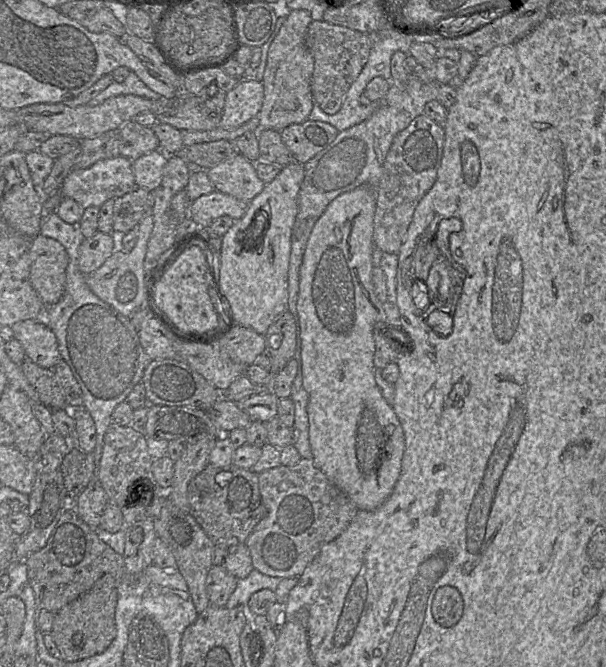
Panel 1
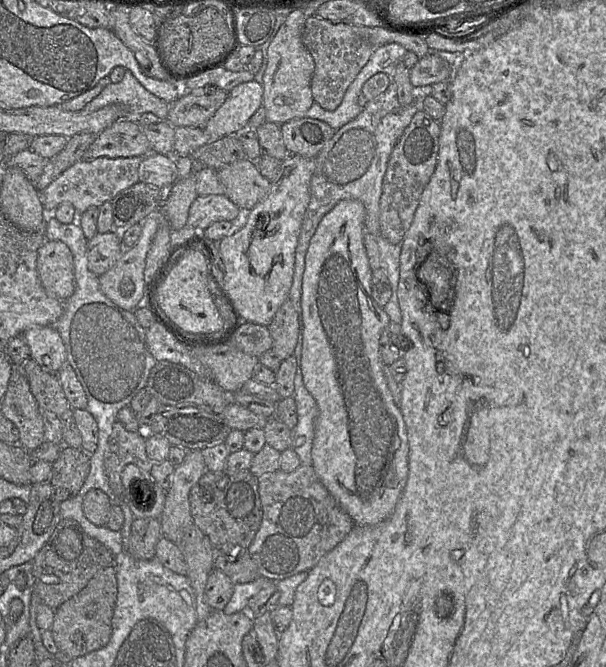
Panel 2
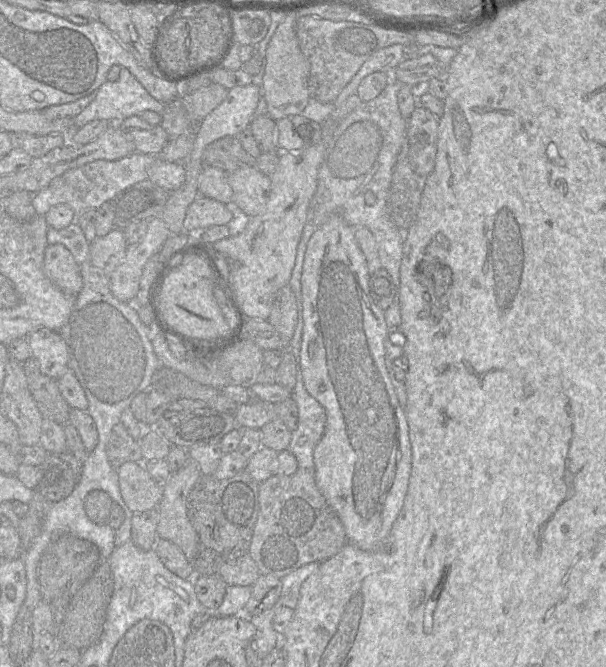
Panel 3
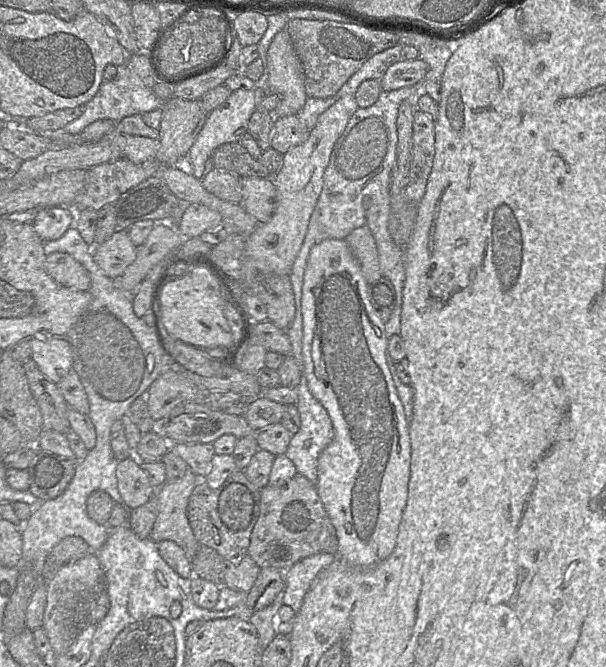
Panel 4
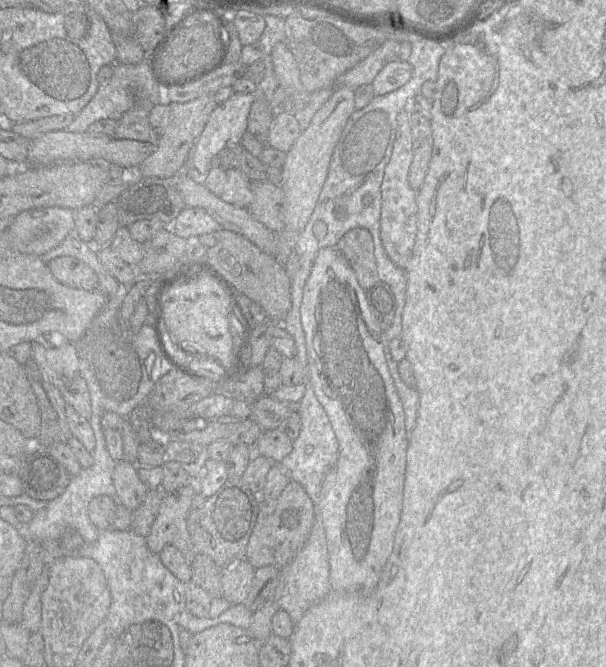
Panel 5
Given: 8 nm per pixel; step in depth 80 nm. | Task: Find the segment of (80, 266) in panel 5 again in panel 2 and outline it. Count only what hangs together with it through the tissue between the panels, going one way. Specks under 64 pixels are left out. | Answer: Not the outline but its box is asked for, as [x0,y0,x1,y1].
[36,241,75,301]

